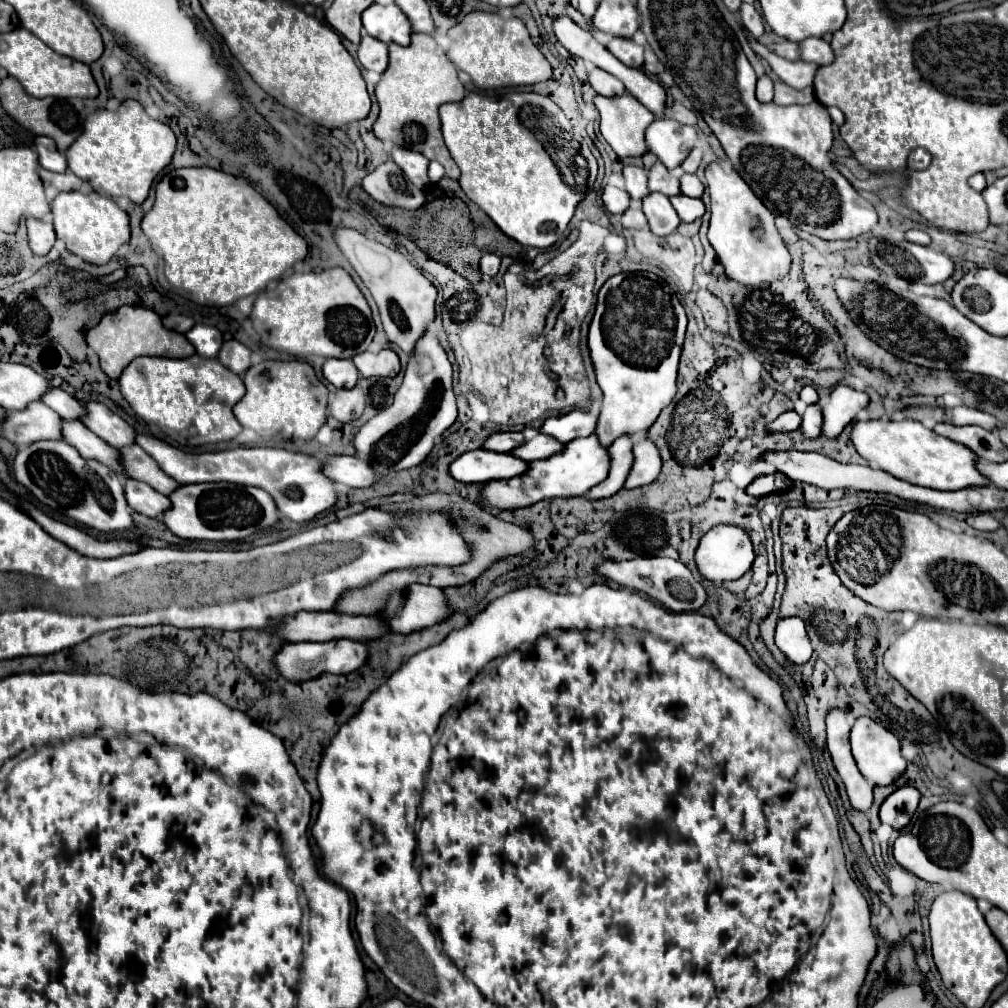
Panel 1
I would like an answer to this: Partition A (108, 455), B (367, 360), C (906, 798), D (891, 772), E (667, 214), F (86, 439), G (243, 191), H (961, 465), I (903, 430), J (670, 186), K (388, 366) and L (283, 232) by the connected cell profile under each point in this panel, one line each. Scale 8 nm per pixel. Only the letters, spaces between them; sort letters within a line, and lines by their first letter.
A F
B K
C
D
E
G L
H I
J

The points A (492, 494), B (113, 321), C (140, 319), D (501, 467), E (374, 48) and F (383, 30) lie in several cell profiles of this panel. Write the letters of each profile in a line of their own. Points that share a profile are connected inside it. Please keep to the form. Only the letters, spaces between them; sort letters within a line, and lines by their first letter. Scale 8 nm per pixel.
A
B C
D
E
F

